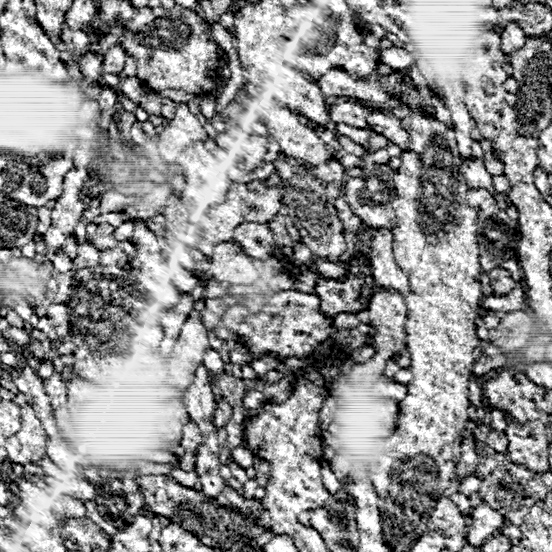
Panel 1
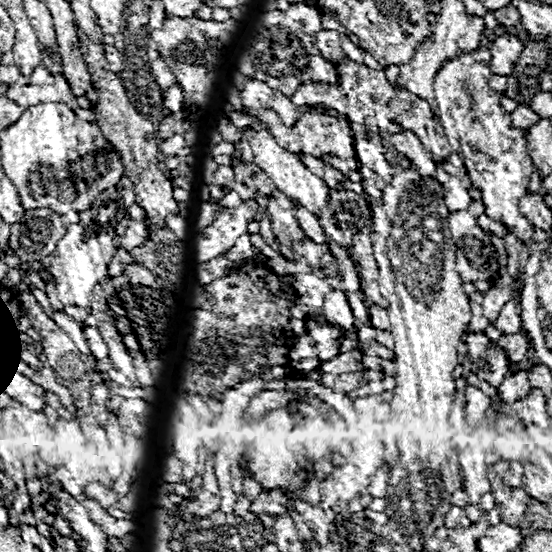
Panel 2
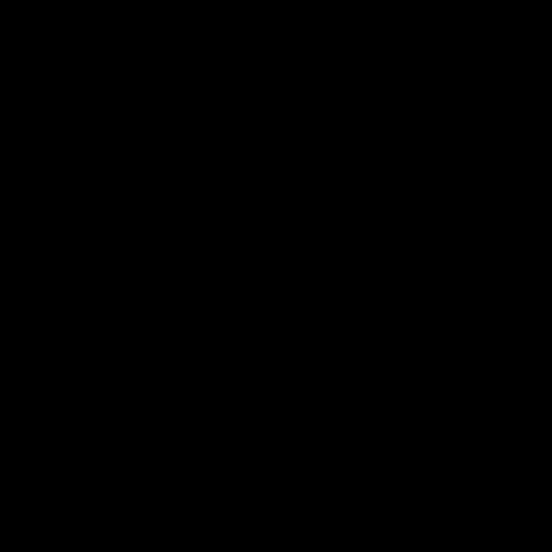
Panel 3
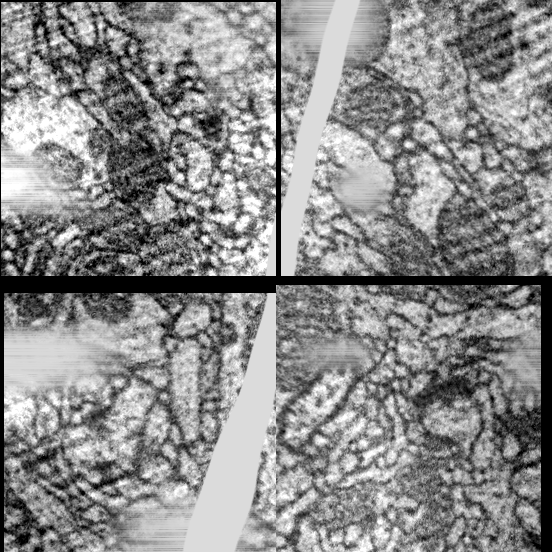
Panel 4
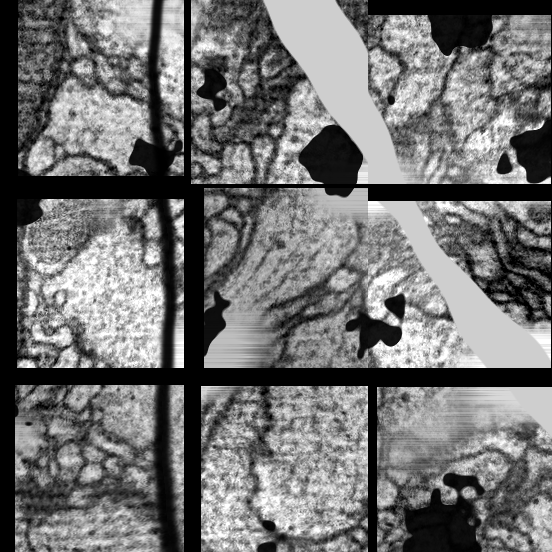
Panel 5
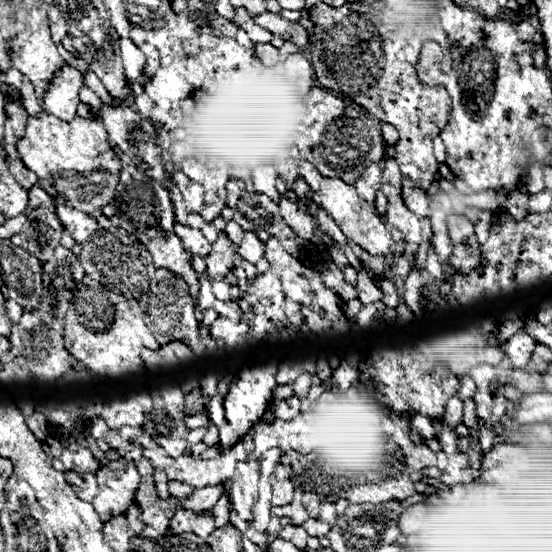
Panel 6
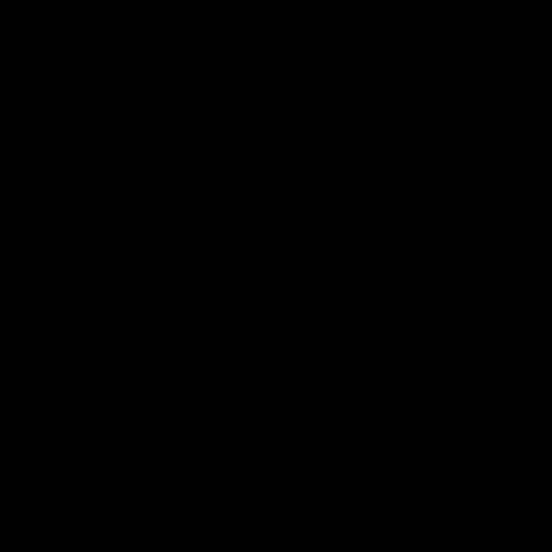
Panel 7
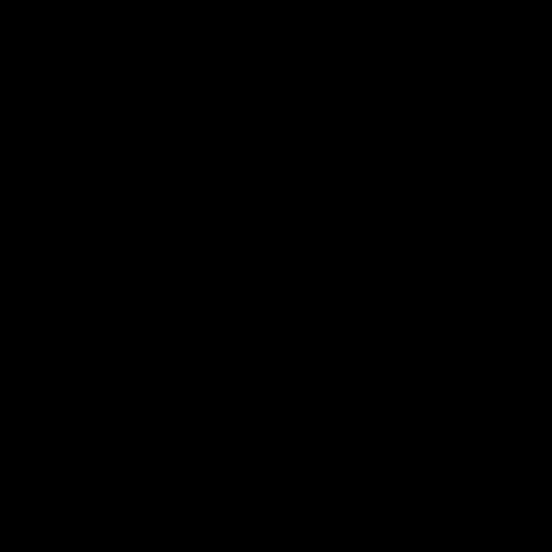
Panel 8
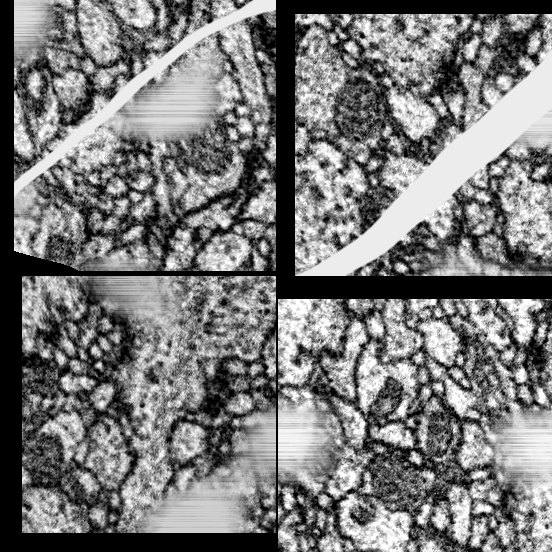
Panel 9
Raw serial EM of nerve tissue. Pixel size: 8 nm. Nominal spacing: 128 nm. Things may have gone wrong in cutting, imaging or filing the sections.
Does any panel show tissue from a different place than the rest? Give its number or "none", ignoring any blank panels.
5

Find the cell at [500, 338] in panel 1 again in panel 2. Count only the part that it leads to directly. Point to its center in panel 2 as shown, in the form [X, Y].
[518, 344]

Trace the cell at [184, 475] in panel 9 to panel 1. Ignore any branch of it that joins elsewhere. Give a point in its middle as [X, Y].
[429, 547]

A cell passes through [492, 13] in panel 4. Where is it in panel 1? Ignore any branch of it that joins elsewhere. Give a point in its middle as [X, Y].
[483, 66]

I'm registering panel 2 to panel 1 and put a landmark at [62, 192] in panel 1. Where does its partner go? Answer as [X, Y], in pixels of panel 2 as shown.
[88, 204]

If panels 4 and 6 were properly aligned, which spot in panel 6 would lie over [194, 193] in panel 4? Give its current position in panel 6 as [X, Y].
[197, 229]

